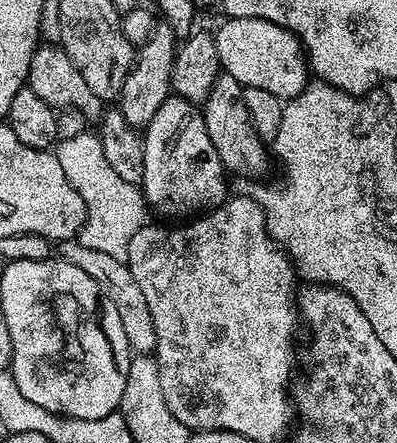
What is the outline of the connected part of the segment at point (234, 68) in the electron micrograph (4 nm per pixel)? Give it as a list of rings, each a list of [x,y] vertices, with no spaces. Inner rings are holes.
[[[232,18],[225,19],[224,24],[215,29],[215,46],[218,51],[221,71],[238,81],[244,87],[261,88],[277,96],[281,100],[289,100],[304,92],[310,82],[310,69],[303,45],[292,32],[266,19]]]

